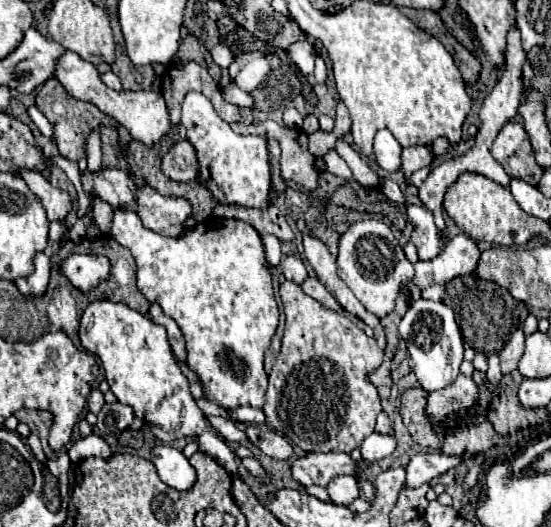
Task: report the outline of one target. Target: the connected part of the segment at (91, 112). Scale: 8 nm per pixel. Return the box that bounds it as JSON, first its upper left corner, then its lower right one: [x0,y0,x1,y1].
[36,78,116,160]

